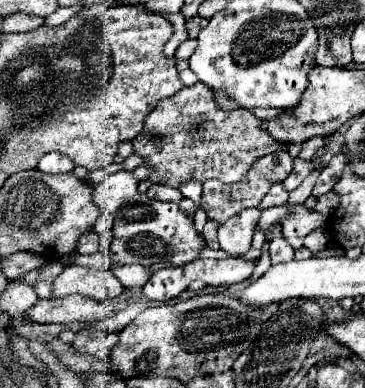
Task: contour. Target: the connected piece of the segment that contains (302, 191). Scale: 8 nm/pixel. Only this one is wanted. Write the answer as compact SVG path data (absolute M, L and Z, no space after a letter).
M314 172L312 176L308 176L308 180L304 180L296 190L292 190L292 192L290 192L290 200L288 200L288 204L290 204L290 202L292 202L294 206L296 206L296 204L302 204L302 202L310 196L316 178L318 178L318 172Z

